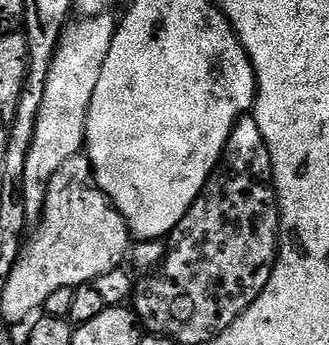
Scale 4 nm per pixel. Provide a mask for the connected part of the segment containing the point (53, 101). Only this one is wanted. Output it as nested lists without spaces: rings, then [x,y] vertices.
[[[79,20],[76,26],[68,25],[58,35],[59,47],[47,66],[47,79],[39,94],[40,108],[32,130],[31,146],[24,160],[22,189],[35,194],[44,189],[58,169],[68,165],[83,146],[87,105],[91,91],[95,90],[105,56],[109,54],[115,35],[116,23],[107,20]]]

